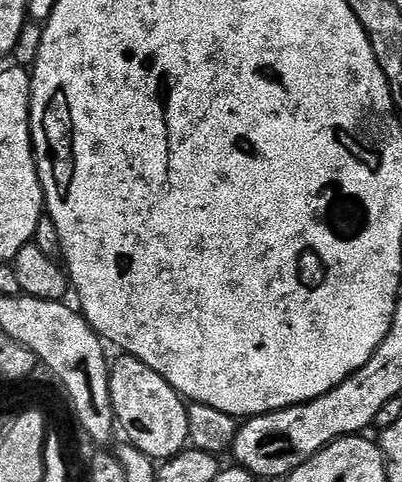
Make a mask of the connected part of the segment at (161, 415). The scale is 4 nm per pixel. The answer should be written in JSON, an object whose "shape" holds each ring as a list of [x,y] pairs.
{"shape":[[[127,353],[117,357],[121,358],[112,359],[109,368],[109,395],[116,425],[125,432],[126,441],[156,462],[180,454],[190,443],[186,399],[155,368],[147,368],[143,360]]]}

